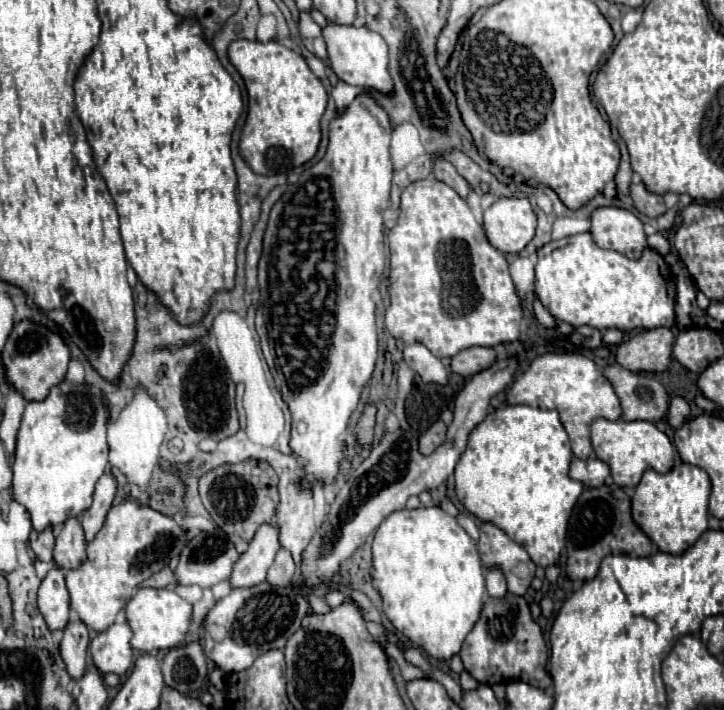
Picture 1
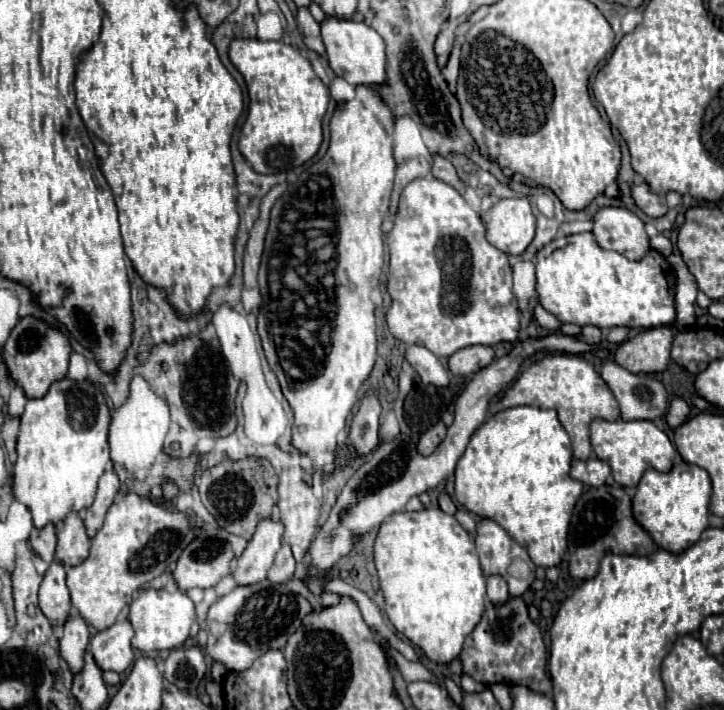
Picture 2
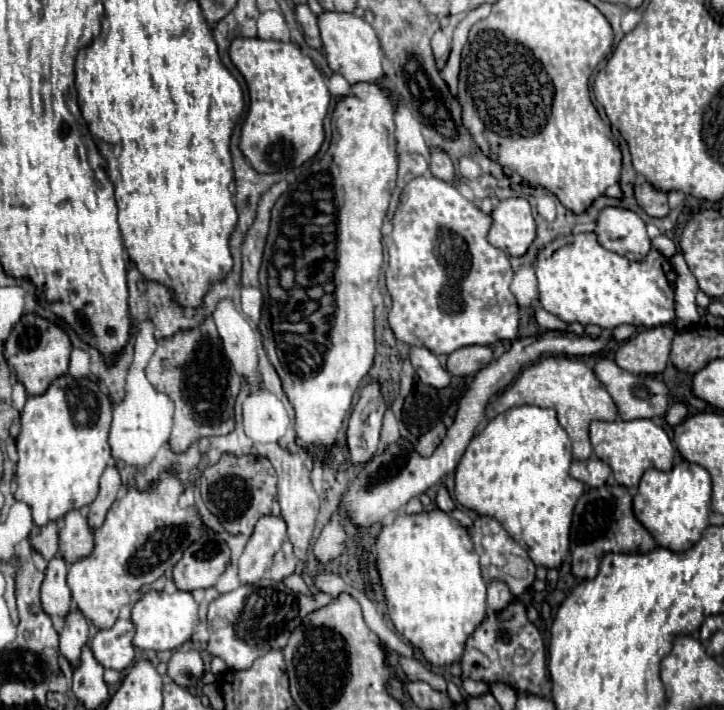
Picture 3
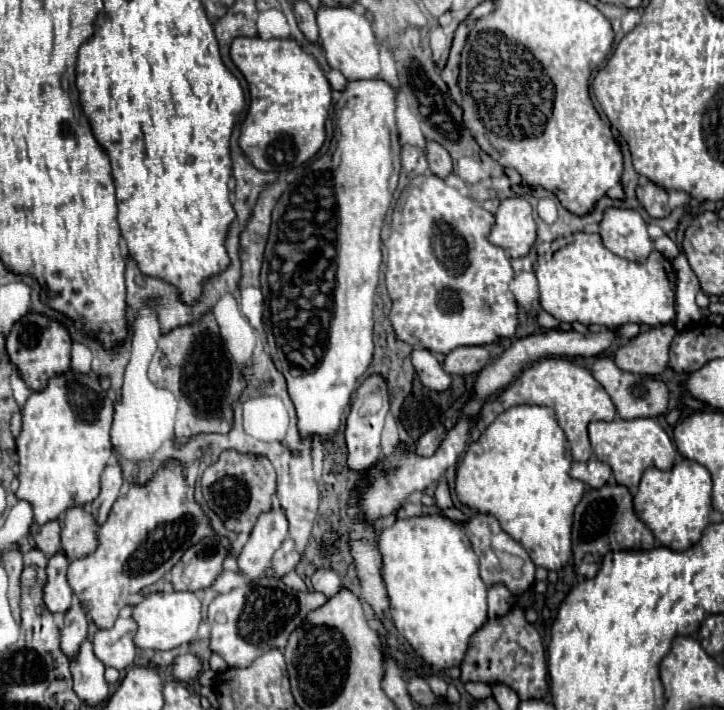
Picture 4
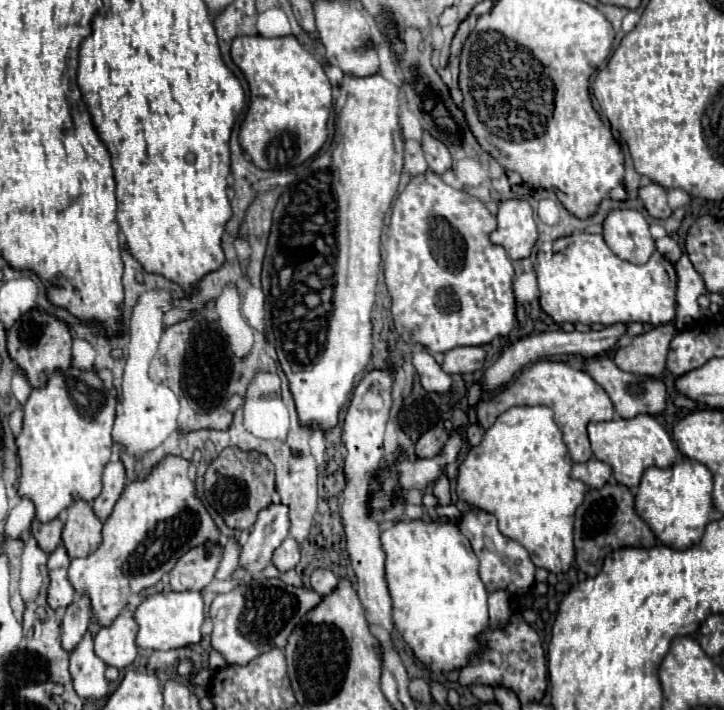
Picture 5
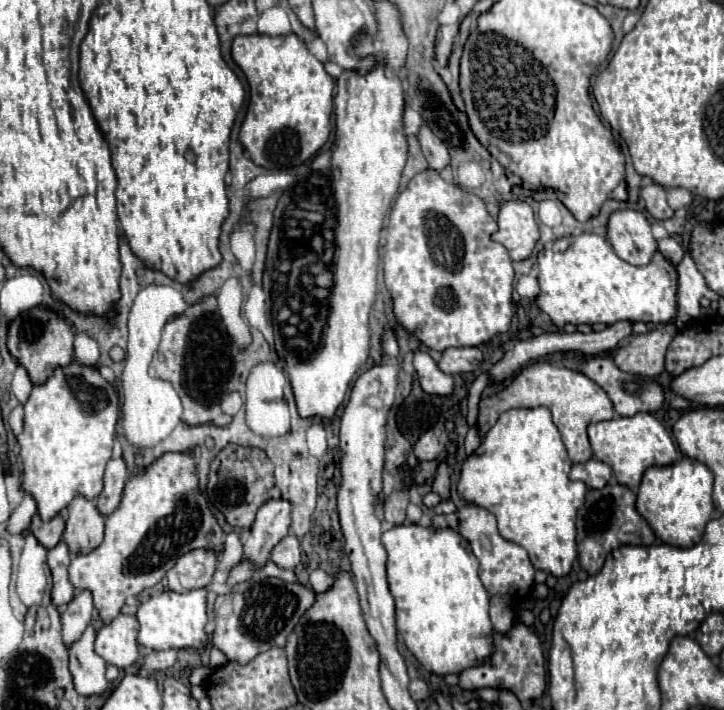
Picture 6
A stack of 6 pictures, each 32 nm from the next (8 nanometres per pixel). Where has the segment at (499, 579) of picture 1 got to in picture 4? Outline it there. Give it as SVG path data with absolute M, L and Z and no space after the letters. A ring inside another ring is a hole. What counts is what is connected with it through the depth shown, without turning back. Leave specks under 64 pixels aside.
M492 586L488 590L488 614L492 618L502 618L510 612L514 596L504 586Z

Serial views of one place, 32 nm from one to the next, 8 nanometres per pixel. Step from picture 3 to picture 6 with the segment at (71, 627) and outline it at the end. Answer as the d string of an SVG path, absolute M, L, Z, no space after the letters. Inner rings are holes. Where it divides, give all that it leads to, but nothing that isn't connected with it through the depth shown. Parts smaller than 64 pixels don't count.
M88 590L76 592L76 596L66 604L66 610L62 614L62 638L66 646L70 646L82 636L84 628L92 618L92 610L94 610L94 602Z

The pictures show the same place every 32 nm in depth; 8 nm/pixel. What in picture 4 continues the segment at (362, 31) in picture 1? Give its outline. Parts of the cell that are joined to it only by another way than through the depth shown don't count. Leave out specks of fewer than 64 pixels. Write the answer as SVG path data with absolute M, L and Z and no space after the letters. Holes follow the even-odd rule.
M320 4L320 8L316 10L316 22L320 30L320 44L332 68L338 68L348 80L376 78L380 74L380 56L378 56L376 38L364 14L360 14L354 6Z

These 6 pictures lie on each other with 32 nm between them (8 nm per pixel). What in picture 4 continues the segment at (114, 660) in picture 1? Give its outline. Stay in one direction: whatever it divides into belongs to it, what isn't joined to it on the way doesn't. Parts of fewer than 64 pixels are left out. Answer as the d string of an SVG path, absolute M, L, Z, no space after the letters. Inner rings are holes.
M118 618L112 628L98 630L92 644L94 654L106 664L118 670L128 668L136 658L134 634L138 626L132 618Z

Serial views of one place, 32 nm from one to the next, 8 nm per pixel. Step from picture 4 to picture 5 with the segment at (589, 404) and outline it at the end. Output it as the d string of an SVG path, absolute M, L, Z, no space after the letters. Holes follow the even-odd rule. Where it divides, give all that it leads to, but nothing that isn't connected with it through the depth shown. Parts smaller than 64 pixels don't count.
M540 360L528 368L528 372L520 372L520 378L512 382L504 392L500 392L492 400L480 400L478 404L478 424L482 430L488 430L496 418L512 406L550 406L554 410L554 422L564 434L564 442L568 446L570 458L574 462L588 462L592 456L586 426L594 420L612 420L614 418L614 404L584 370L570 368L564 362L548 362Z

